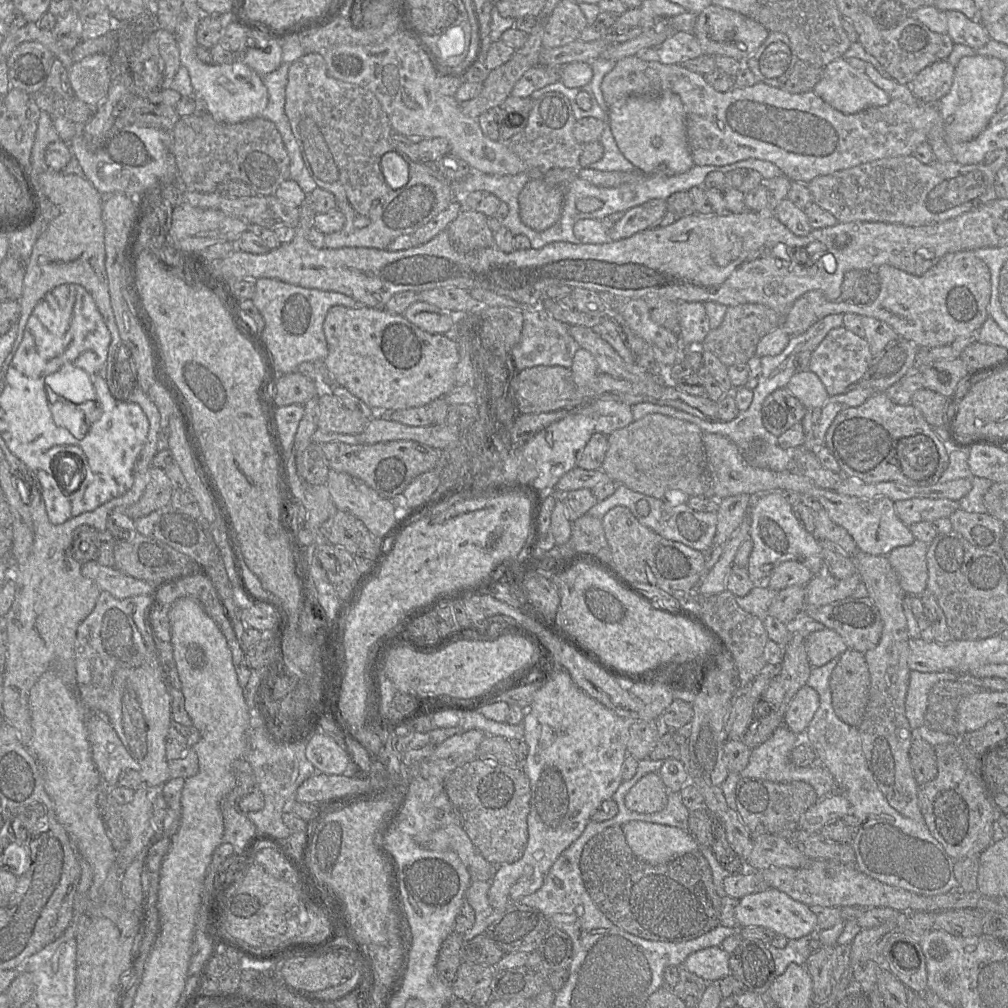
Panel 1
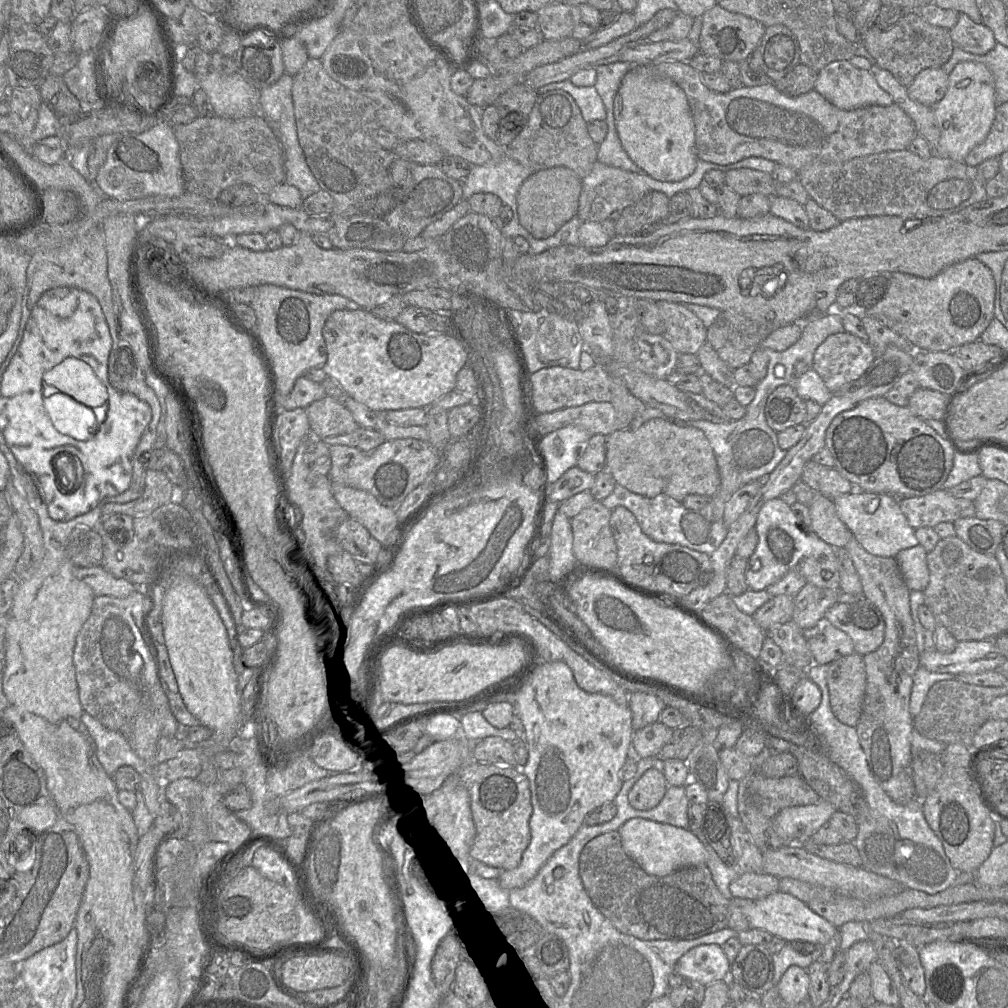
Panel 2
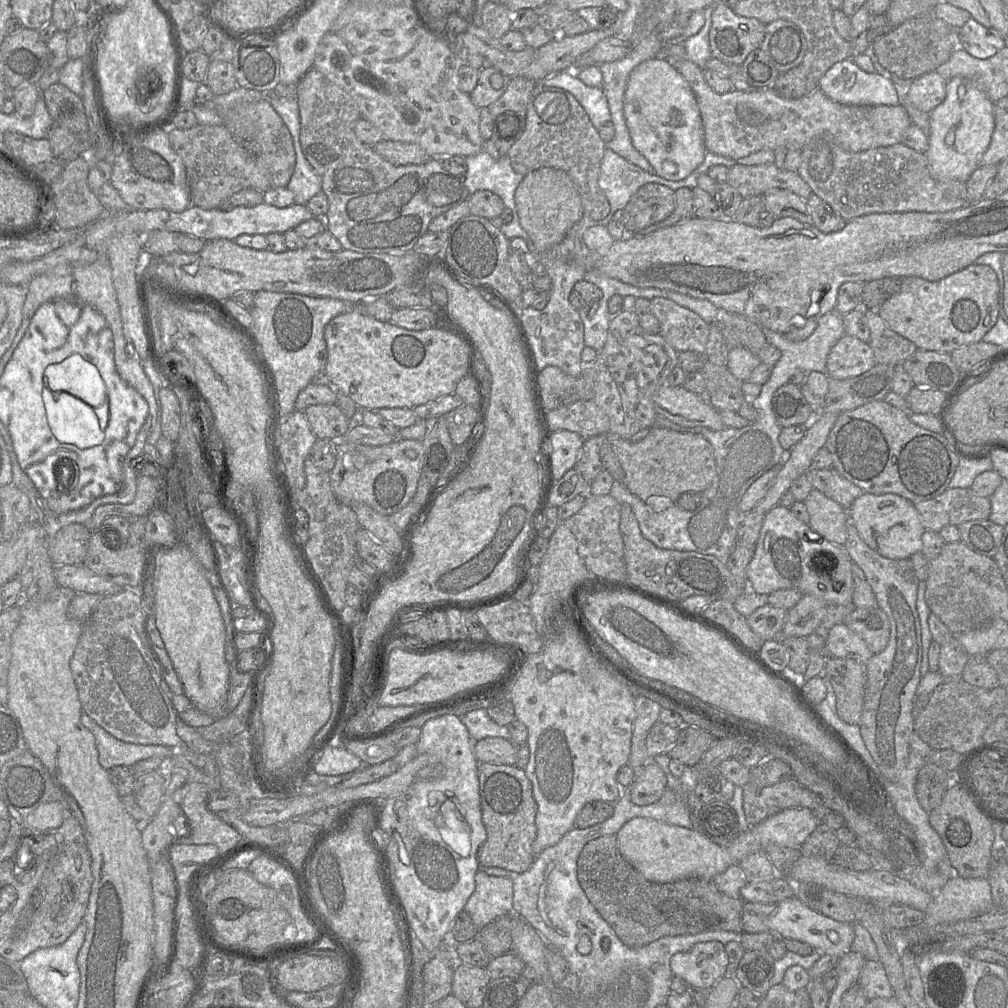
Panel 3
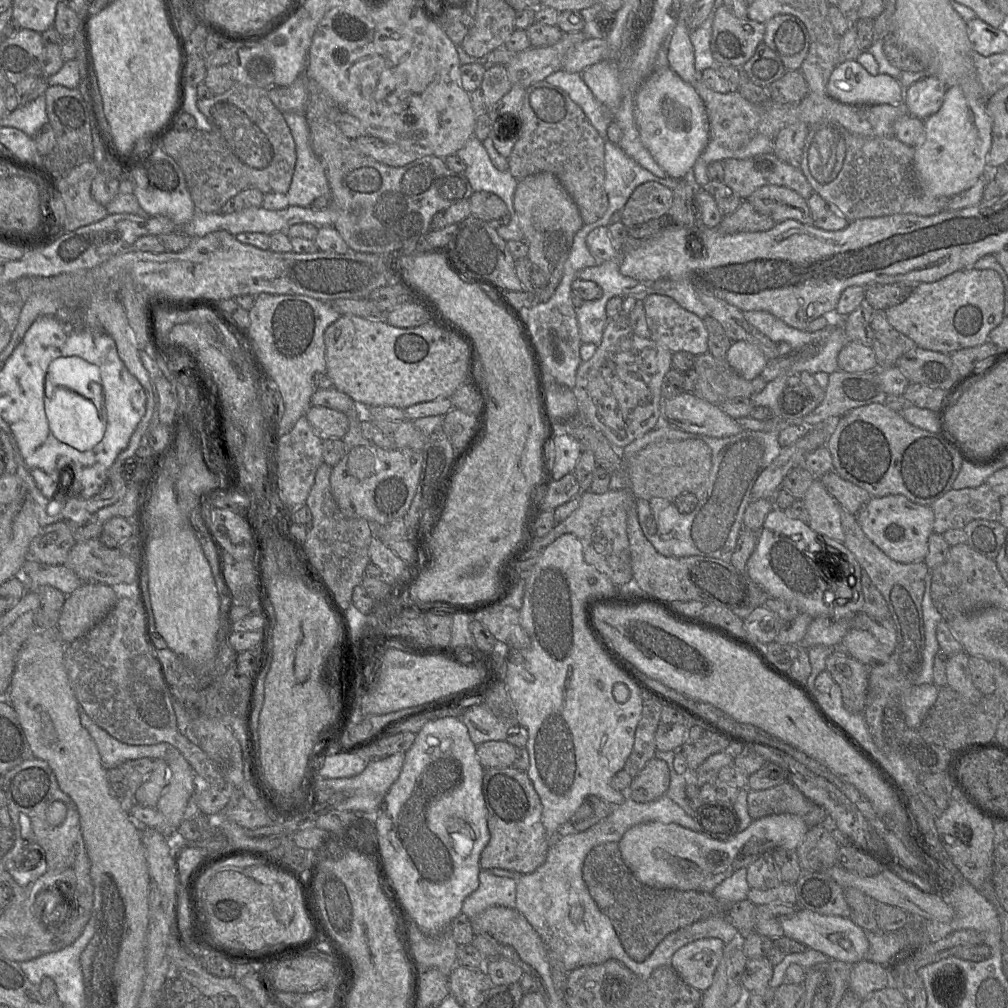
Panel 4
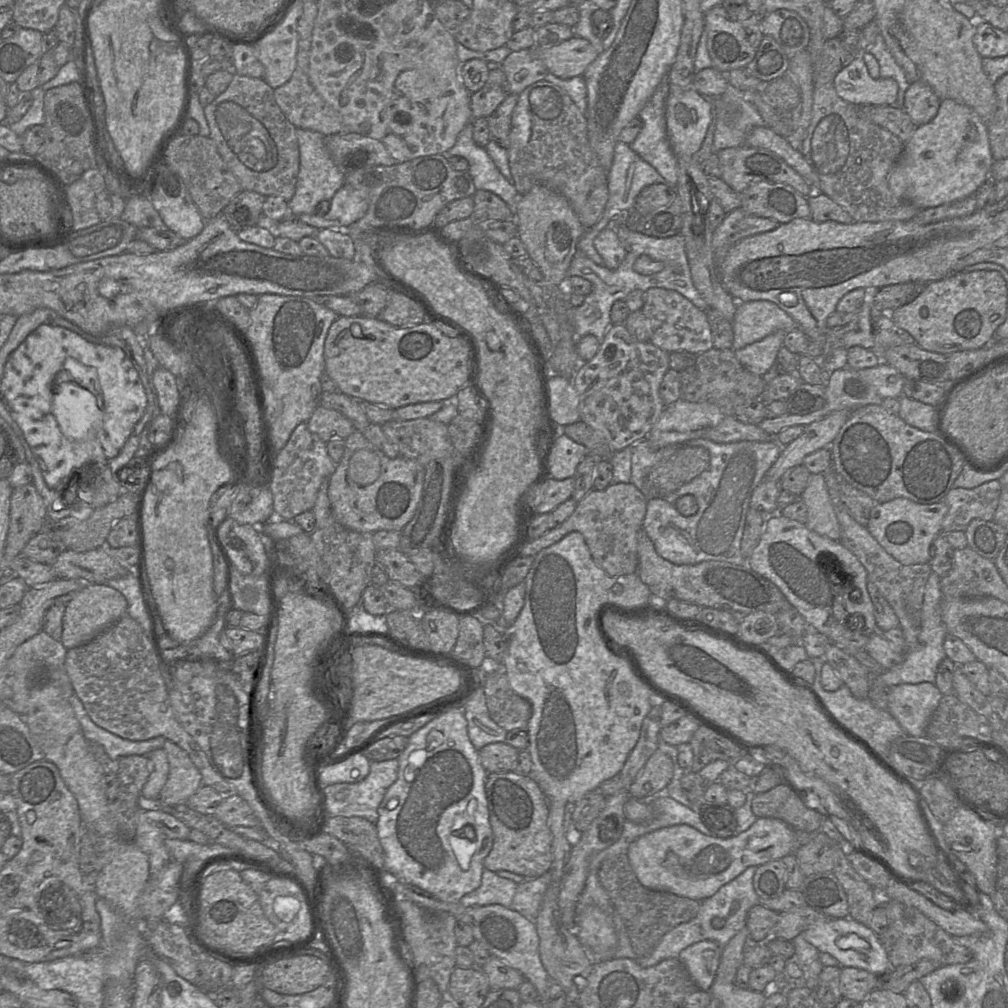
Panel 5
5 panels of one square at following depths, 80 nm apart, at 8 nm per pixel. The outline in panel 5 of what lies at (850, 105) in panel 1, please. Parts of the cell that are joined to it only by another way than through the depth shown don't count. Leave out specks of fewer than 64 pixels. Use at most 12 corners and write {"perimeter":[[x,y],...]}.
{"perimeter":[[862,54],[833,86],[854,106],[895,105],[892,78],[873,79]]}

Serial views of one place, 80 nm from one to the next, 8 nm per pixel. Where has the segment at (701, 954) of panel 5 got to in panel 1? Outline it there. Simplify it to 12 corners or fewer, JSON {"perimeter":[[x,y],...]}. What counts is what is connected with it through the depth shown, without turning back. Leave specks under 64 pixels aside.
{"perimeter":[[721,946],[689,955],[683,965],[708,984],[731,974]]}

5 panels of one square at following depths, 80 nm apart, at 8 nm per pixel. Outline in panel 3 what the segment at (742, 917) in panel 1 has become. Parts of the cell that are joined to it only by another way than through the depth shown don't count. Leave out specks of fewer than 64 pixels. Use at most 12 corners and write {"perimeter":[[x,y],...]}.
{"perimeter":[[796,896],[776,904],[767,926],[777,938],[841,957],[853,924],[807,907]]}

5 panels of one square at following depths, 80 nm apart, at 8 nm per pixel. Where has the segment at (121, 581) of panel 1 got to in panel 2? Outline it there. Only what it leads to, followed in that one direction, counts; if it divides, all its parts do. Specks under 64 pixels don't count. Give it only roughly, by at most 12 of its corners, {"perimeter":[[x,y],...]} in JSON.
{"perimeter":[[99,565],[74,566],[95,596],[122,598],[137,589]]}

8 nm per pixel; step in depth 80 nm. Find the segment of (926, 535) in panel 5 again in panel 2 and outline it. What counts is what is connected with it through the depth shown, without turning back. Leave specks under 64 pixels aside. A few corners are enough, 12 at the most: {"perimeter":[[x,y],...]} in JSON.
{"perimeter":[[886,493],[832,499],[836,513],[870,554],[893,557],[919,544]]}

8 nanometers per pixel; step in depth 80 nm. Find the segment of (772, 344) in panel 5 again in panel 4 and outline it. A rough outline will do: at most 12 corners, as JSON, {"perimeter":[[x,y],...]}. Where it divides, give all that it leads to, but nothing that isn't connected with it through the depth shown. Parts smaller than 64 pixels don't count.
{"perimeter":[[733,342],[726,360],[749,381],[768,361],[758,347]]}

